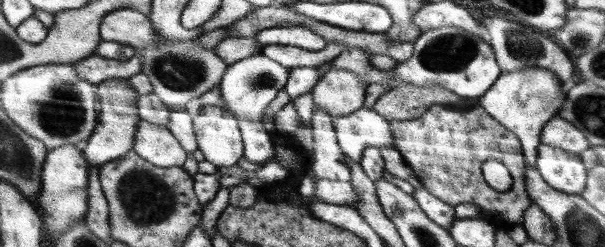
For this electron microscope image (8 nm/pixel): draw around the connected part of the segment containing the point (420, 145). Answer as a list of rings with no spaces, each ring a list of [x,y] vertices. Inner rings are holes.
[[[431,105],[419,118],[406,121],[392,120],[388,123],[393,132],[394,148],[407,161],[429,194],[435,195],[451,206],[463,203],[480,206],[483,217],[505,222],[508,226],[521,226],[525,222],[526,210],[533,204],[533,200],[526,188],[524,177],[526,164],[522,144],[514,132],[495,120],[481,105],[462,108],[460,111],[459,108],[456,110],[451,105]],[[489,159],[499,160],[509,169],[512,176],[512,187],[509,190],[498,191],[486,183],[482,175],[482,166]]]

